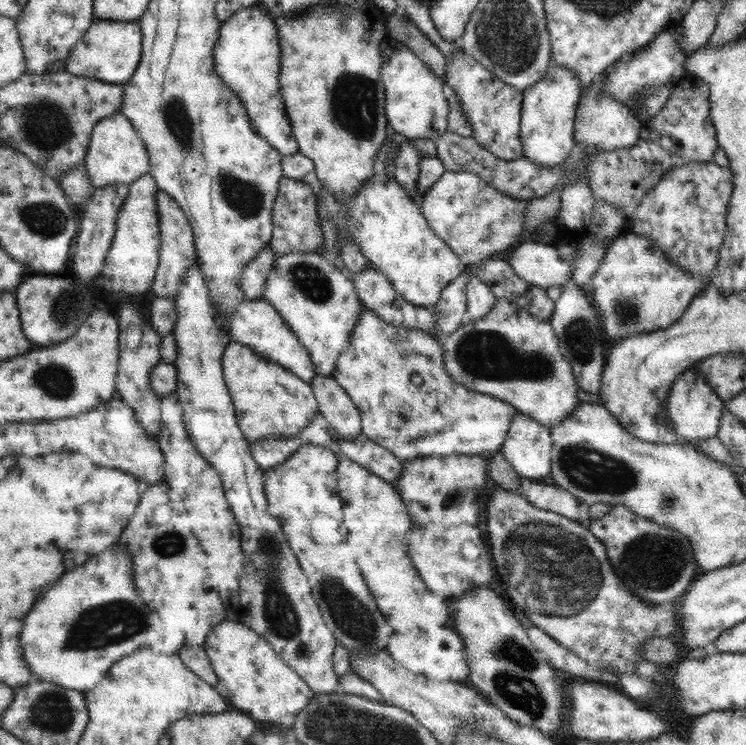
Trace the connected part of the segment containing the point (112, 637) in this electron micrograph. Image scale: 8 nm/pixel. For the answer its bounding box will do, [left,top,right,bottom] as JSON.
[20,543,186,693]

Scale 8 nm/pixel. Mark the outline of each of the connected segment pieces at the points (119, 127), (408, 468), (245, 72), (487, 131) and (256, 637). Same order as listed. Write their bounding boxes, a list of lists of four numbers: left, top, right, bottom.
[[83,111,150,188],[392,455,489,527],[213,6,297,155],[444,51,523,160],[204,620,316,724]]

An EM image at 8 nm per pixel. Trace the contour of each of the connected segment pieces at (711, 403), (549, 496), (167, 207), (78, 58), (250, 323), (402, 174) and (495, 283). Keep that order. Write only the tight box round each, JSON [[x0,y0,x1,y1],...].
[[667,365,725,444],[520,477,589,524],[151,190,197,299],[64,18,142,86],[230,298,317,383],[392,133,424,204],[466,256,555,321]]

